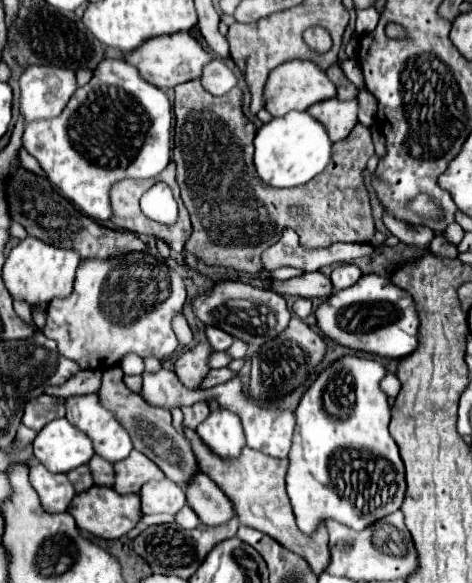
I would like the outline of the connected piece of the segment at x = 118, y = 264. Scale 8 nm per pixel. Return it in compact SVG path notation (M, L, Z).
M128 253L108 261L88 259L76 271L72 295L48 303L42 333L54 339L58 351L80 369L116 367L126 353L164 359L178 349L172 317L184 301L182 277L158 255Z

